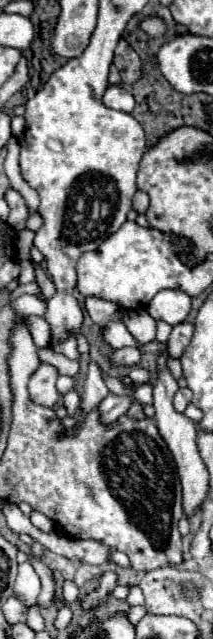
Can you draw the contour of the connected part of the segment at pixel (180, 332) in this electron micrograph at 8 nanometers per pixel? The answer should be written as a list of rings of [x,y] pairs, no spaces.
[[[181,322],[173,328],[171,336],[169,336],[169,342],[167,342],[167,352],[169,356],[175,356],[175,358],[181,358],[183,350],[187,348],[187,344],[191,342],[191,336],[195,332],[195,326],[189,324],[189,322]]]

